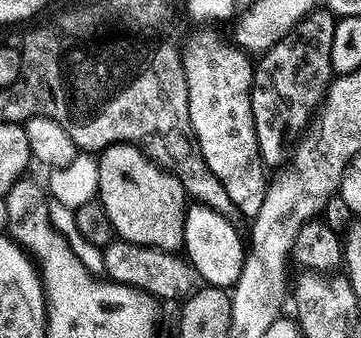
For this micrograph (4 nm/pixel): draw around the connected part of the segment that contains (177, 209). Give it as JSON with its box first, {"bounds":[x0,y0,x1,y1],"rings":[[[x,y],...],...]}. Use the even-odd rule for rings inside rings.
{"bounds":[96,143,187,251],"rings":[[[115,143],[96,155],[99,200],[111,216],[118,239],[160,250],[180,251],[185,245],[187,195],[181,180],[149,161],[135,146]]]}

